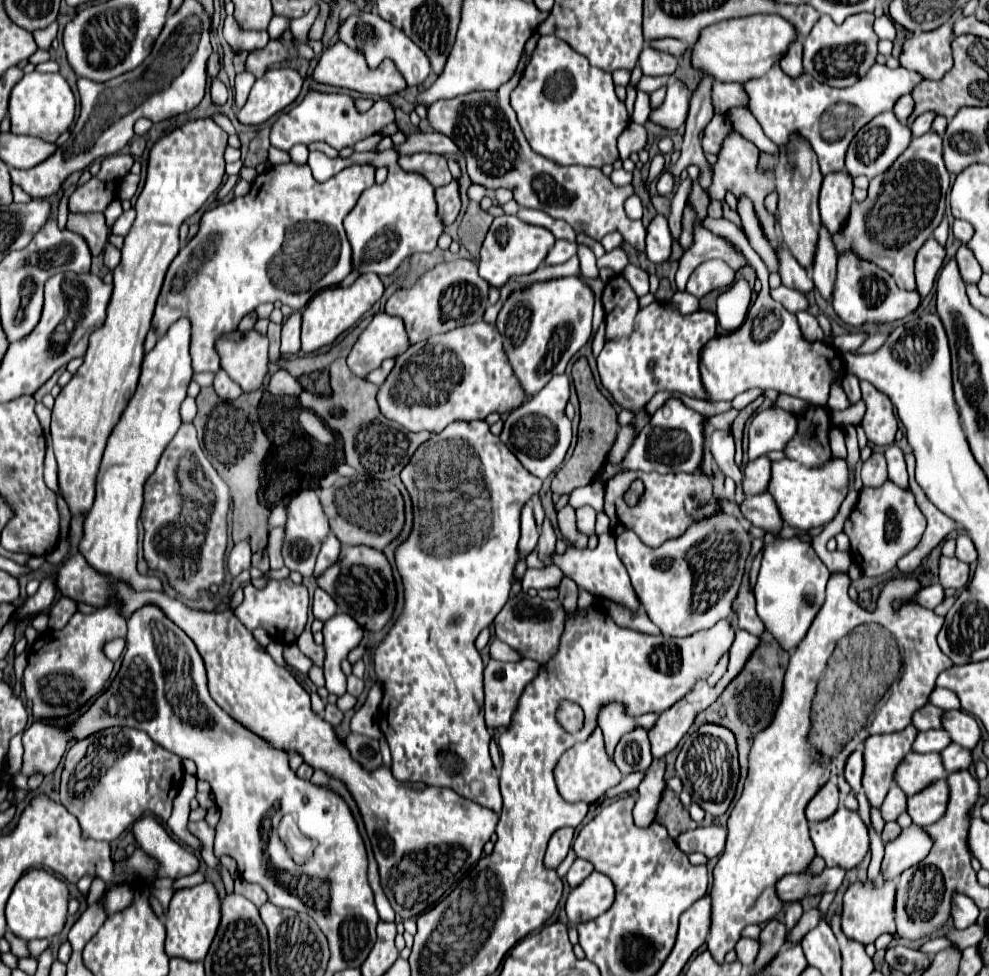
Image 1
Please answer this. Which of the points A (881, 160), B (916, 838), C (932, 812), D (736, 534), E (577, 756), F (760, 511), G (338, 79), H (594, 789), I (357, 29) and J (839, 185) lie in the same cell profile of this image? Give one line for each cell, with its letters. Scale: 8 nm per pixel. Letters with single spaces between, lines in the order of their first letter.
A
B
C
D
E H
F
G
I
J

